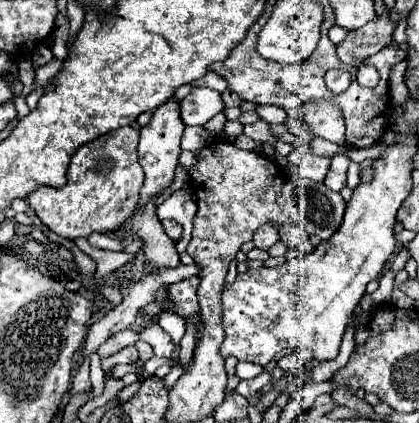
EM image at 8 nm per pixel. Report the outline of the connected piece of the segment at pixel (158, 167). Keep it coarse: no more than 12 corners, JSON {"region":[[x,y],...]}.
{"region":[[171,98],[141,128],[141,204],[179,164],[183,120]]}

